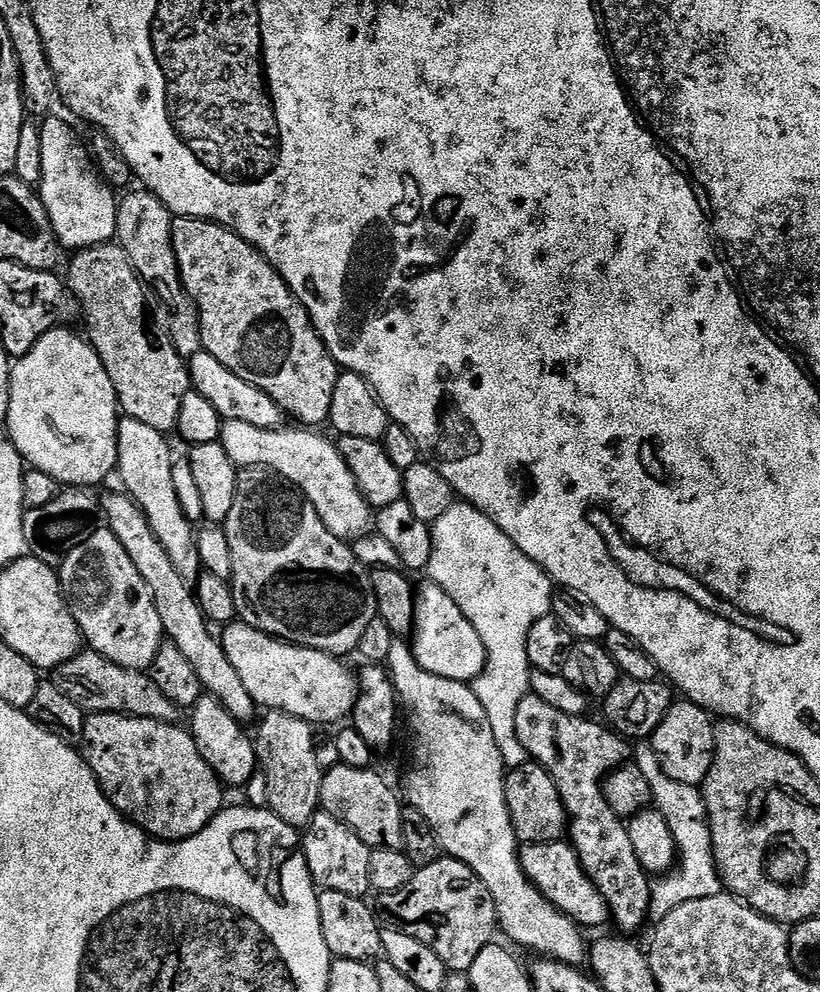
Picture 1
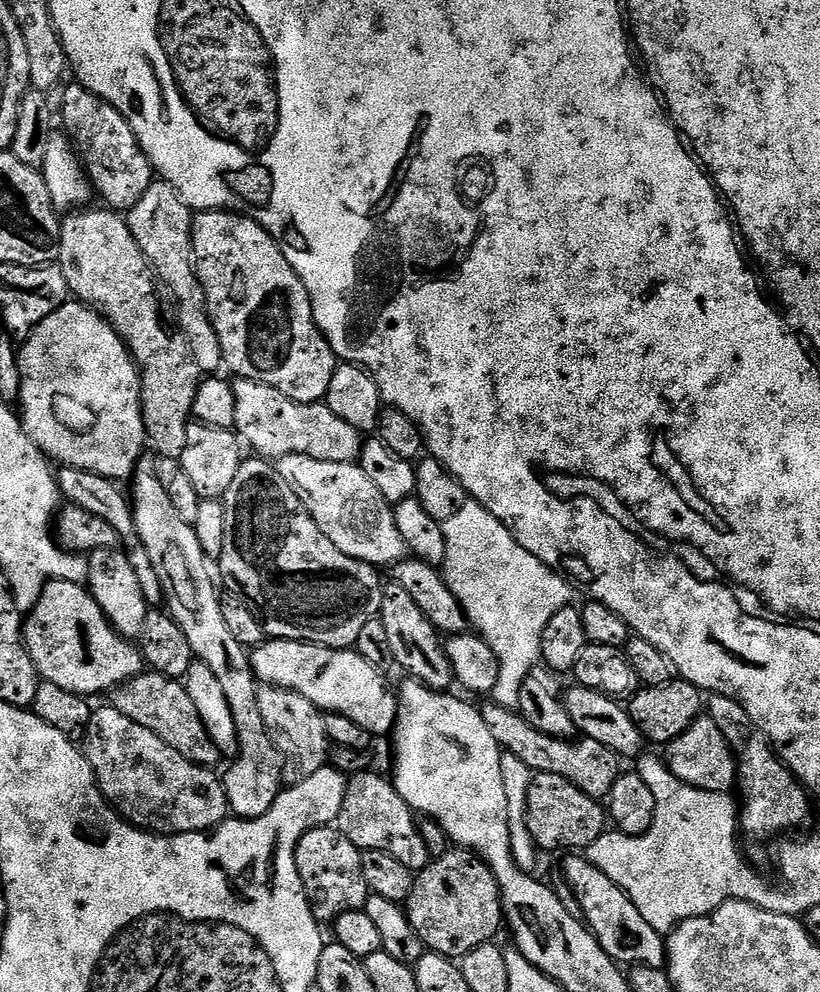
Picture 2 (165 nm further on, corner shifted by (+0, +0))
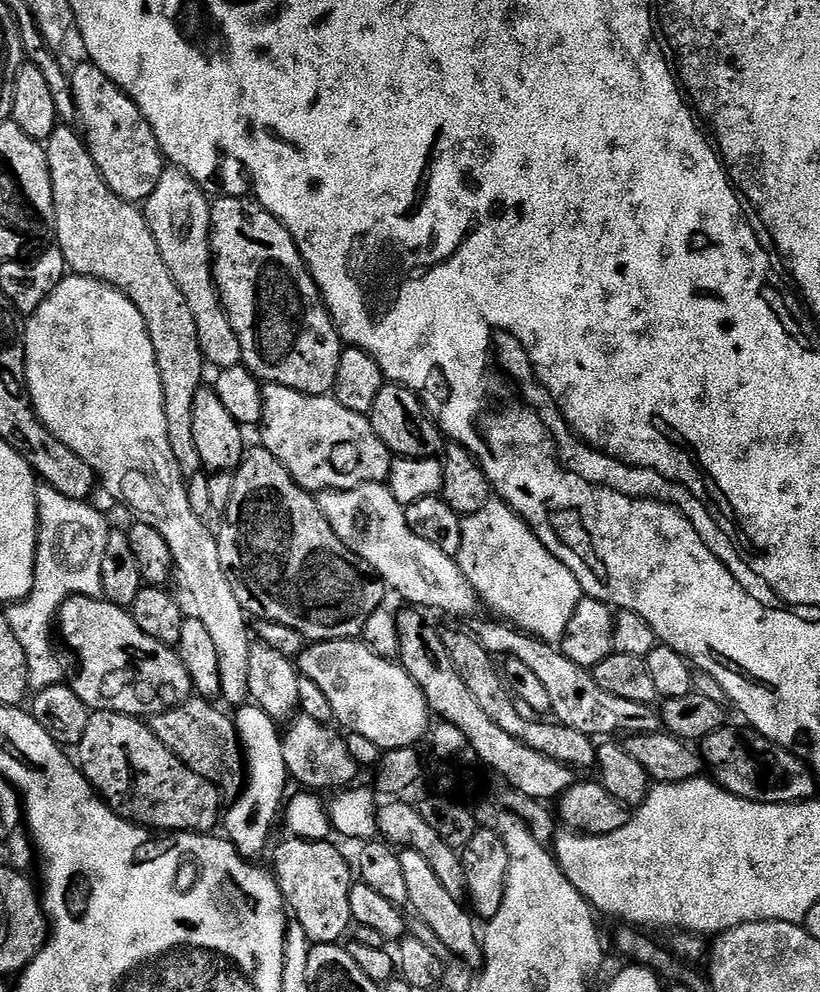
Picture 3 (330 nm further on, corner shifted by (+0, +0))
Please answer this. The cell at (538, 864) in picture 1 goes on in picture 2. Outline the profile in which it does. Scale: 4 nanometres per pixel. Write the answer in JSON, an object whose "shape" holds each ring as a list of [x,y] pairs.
{"shape":[[[570,854],[564,862],[566,880],[576,898],[581,902],[582,918],[602,949],[622,966],[663,969],[667,965],[665,937],[656,932],[637,907],[612,879],[590,863],[587,857]]]}

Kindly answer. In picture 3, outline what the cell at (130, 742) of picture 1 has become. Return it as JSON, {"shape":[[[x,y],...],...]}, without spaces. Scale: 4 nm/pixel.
{"shape":[[[92,712],[88,718],[86,734],[78,746],[80,764],[84,767],[84,776],[97,793],[104,795],[103,803],[117,816],[130,820],[137,826],[149,830],[159,830],[164,834],[173,832],[199,832],[208,834],[221,823],[222,793],[216,785],[206,778],[194,774],[175,756],[164,743],[152,733],[151,727],[143,719],[135,716],[123,716],[120,712]]]}

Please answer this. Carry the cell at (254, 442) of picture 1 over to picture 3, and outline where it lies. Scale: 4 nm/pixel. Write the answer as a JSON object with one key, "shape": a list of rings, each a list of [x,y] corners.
{"shape":[[[363,484],[341,492],[322,492],[318,496],[326,522],[334,526],[334,534],[358,558],[370,562],[389,589],[412,606],[421,609],[441,608],[456,616],[471,617],[478,608],[476,591],[462,574],[453,557],[442,554],[438,546],[430,546],[426,538],[418,538],[406,522],[405,505],[399,504],[384,484]]]}

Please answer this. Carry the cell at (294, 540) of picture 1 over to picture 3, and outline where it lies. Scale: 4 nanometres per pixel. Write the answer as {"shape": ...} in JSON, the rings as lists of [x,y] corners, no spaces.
{"shape":[[[256,446],[256,448],[249,447],[244,454],[244,460],[240,463],[240,467],[236,469],[234,473],[235,480],[233,482],[233,493],[230,494],[229,506],[227,511],[223,513],[222,519],[224,519],[224,525],[221,526],[220,532],[218,528],[218,539],[216,541],[216,545],[218,546],[218,554],[220,555],[220,561],[222,562],[222,570],[226,574],[226,578],[230,582],[230,586],[233,590],[235,590],[236,595],[241,598],[246,598],[248,596],[247,603],[250,605],[252,603],[252,608],[259,614],[263,619],[269,620],[272,623],[281,623],[282,626],[288,626],[292,630],[298,631],[298,633],[304,636],[305,641],[308,642],[319,642],[321,640],[355,640],[357,638],[363,637],[364,627],[366,626],[367,620],[370,618],[370,614],[374,614],[374,610],[376,608],[381,607],[385,603],[384,601],[384,592],[386,593],[386,585],[383,580],[381,580],[378,573],[374,571],[374,569],[370,566],[370,562],[366,562],[362,558],[358,558],[358,554],[354,554],[346,547],[346,545],[340,541],[338,538],[338,534],[334,534],[334,526],[330,526],[330,522],[326,522],[326,514],[322,514],[322,510],[320,509],[319,499],[313,493],[308,492],[304,488],[300,488],[295,482],[294,478],[291,474],[288,473],[284,468],[284,463],[280,461],[278,458],[274,458],[274,454],[270,454],[270,450],[266,450],[262,446]]]}

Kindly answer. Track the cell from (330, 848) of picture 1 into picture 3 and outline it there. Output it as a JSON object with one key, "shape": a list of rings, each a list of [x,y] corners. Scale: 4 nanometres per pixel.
{"shape":[[[288,838],[288,841],[286,841],[285,844],[280,844],[276,848],[276,868],[274,867],[274,875],[278,882],[278,886],[280,887],[280,893],[284,895],[284,903],[287,911],[291,913],[296,922],[301,924],[312,944],[335,944],[344,940],[342,938],[347,934],[348,927],[350,927],[350,932],[350,929],[354,924],[352,911],[350,910],[350,894],[352,893],[352,886],[354,883],[354,868],[353,865],[352,868],[348,865],[347,858],[344,857],[334,845],[332,845],[332,842],[329,842],[328,840],[302,840],[299,838]]]}

